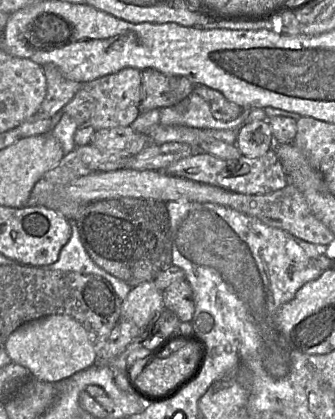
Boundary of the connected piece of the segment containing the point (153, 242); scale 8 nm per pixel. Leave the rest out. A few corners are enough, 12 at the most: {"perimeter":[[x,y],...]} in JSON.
{"perimeter":[[114,198],[74,219],[93,262],[131,288],[172,266],[165,203]]}

